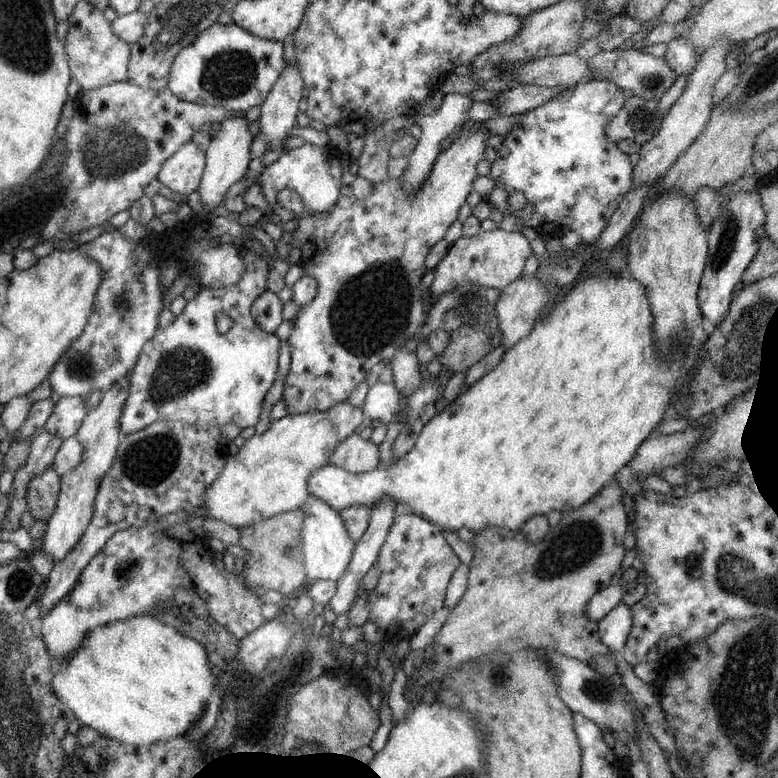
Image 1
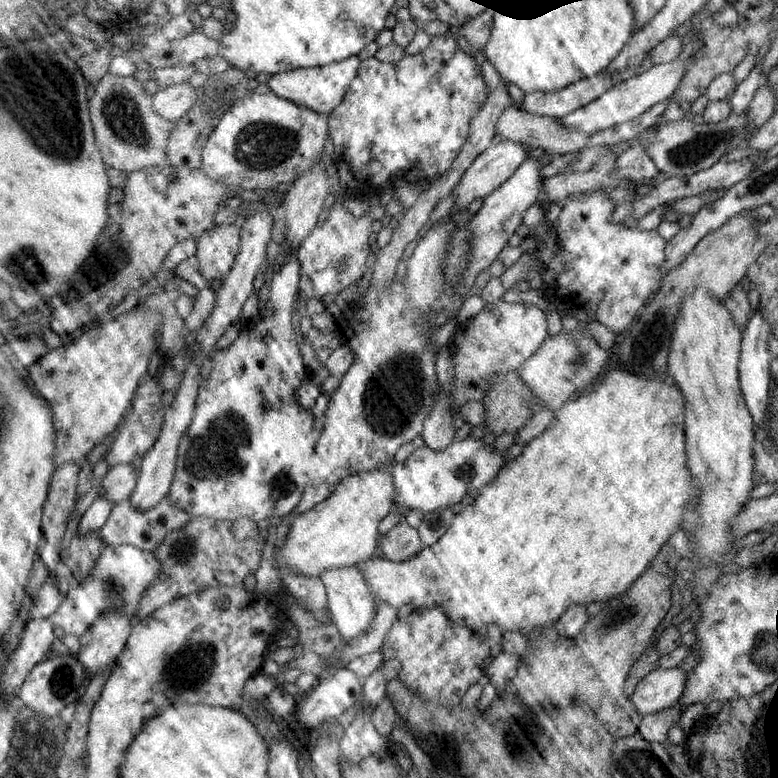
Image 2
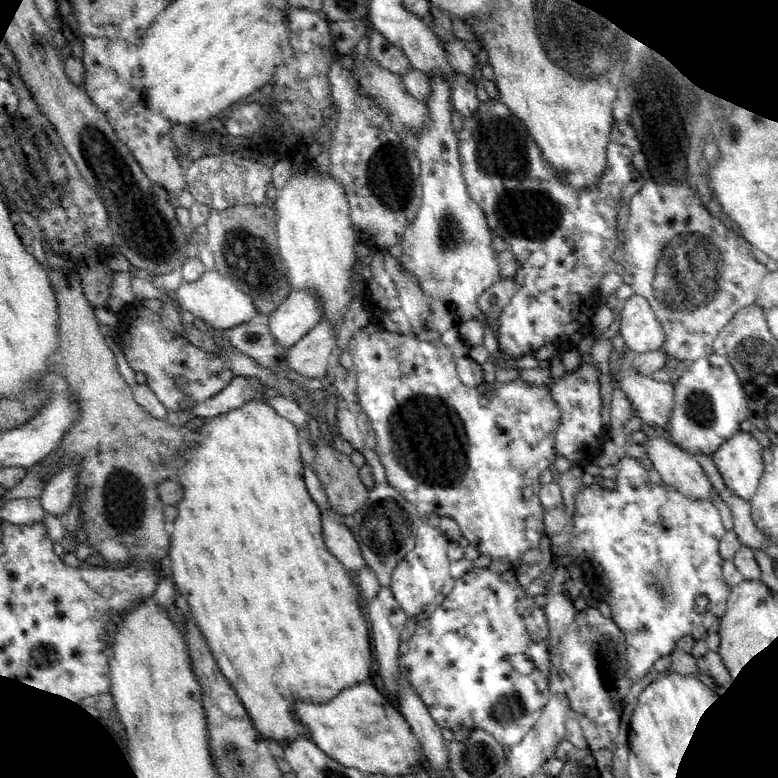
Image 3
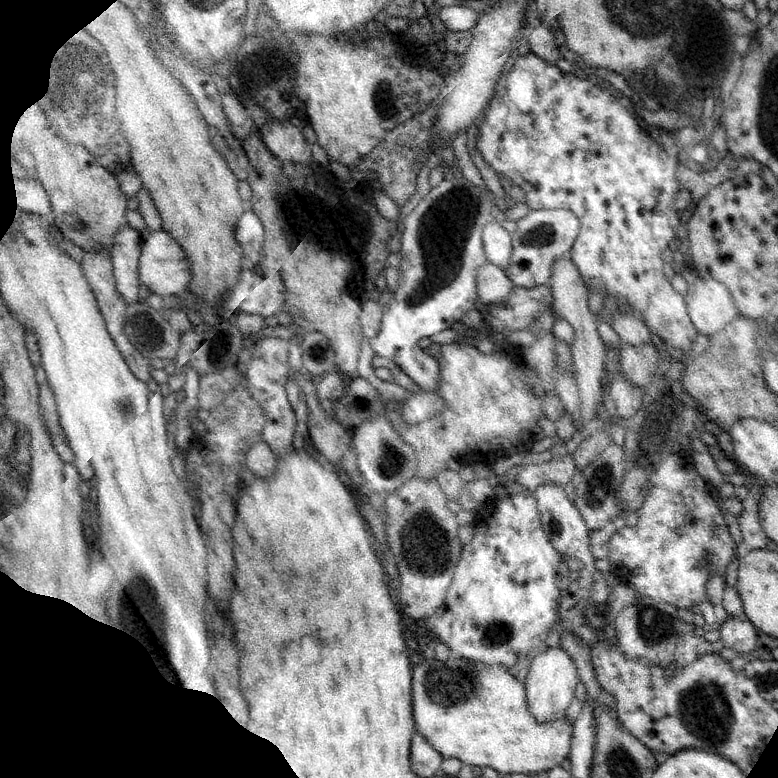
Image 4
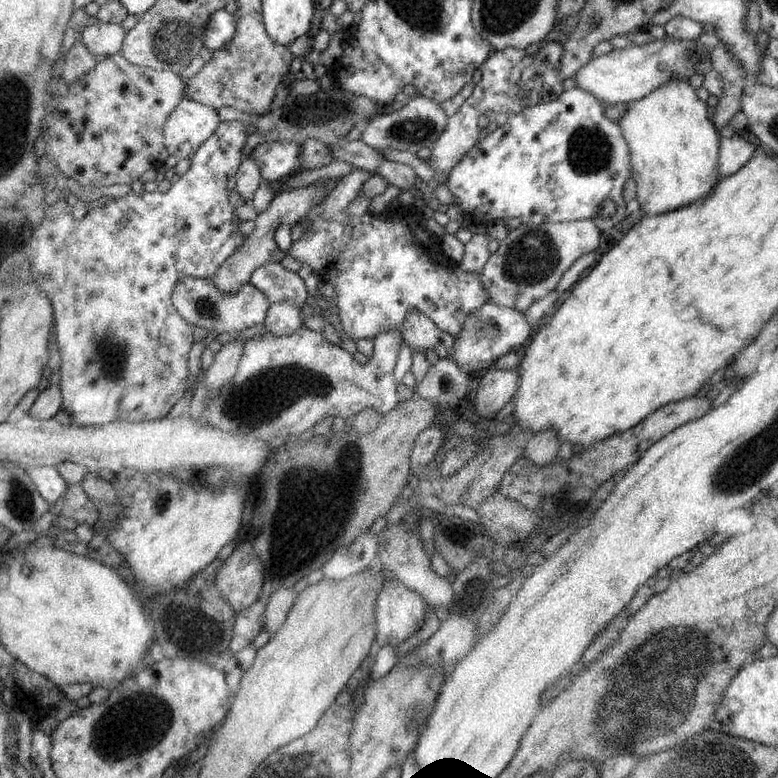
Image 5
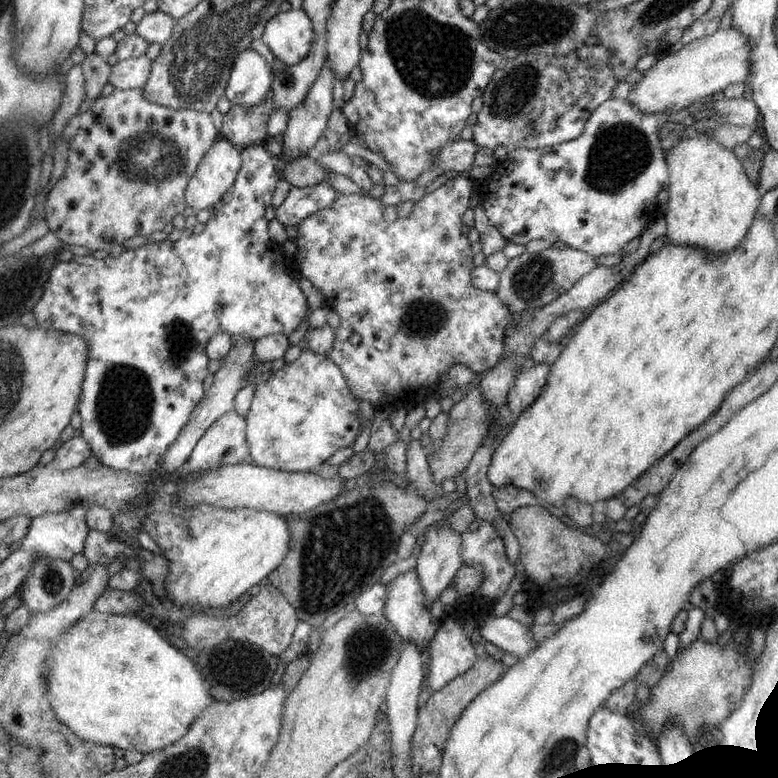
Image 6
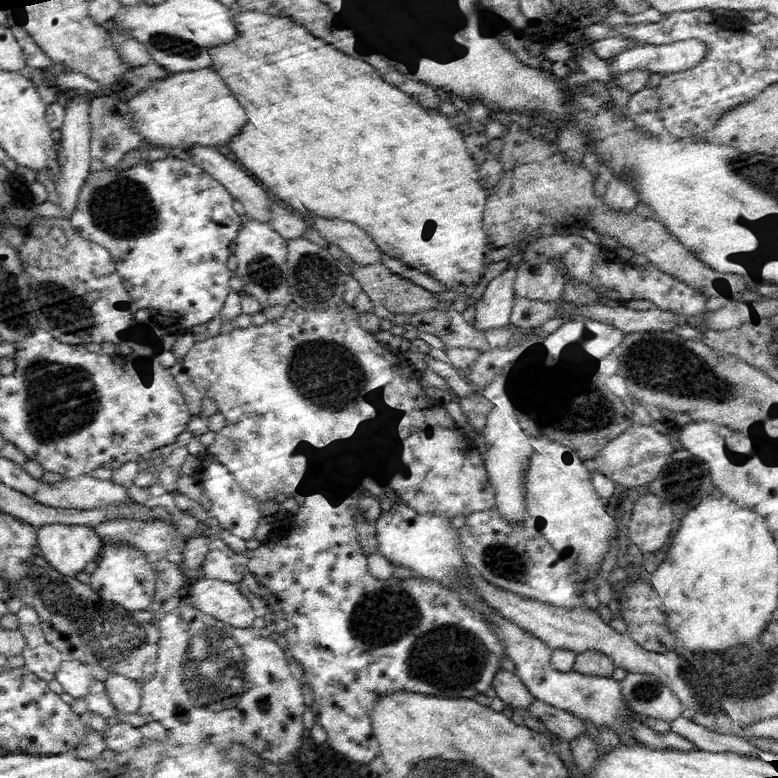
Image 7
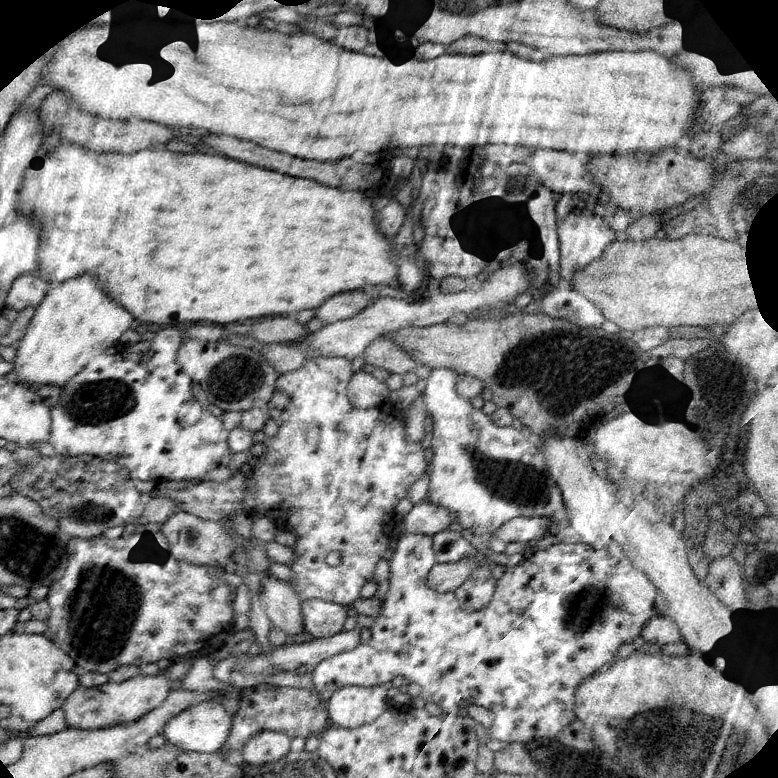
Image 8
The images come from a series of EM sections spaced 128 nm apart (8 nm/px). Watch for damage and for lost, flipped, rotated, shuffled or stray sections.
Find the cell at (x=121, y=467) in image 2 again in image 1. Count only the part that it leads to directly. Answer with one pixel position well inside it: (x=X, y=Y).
(x=70, y=412)

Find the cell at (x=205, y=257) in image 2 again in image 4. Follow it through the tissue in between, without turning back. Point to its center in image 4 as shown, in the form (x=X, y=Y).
(x=710, y=306)

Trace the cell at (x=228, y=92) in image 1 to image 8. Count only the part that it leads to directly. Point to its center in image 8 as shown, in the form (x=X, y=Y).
(x=265, y=747)

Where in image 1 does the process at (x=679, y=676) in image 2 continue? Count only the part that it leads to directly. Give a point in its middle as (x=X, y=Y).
(x=613, y=628)

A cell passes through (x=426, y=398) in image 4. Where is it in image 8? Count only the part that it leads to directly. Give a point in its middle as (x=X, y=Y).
(x=366, y=391)

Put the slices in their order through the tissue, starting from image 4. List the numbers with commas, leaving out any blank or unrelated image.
4, 5, 8, 6, 7, 3, 1, 2

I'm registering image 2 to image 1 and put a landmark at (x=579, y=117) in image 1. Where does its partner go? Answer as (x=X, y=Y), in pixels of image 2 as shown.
(x=609, y=188)

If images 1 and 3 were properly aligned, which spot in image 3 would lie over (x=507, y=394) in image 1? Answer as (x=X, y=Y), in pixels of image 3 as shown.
(x=291, y=520)

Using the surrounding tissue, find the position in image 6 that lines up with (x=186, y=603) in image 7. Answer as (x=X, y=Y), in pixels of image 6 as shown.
(x=220, y=144)

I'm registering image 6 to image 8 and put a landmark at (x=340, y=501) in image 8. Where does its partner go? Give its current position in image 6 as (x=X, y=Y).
(x=381, y=286)

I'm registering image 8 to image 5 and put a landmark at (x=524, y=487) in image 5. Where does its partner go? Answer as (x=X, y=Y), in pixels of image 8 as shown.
(x=415, y=214)

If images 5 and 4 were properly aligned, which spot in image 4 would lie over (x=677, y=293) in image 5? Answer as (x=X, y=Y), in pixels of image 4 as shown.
(x=326, y=649)

